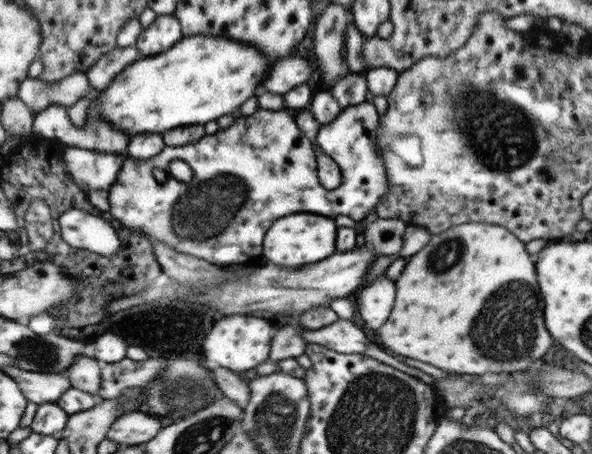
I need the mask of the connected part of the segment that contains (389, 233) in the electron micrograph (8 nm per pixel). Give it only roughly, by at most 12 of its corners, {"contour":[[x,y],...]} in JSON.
{"contour":[[379,218],[362,242],[378,256],[395,256],[409,224]]}

